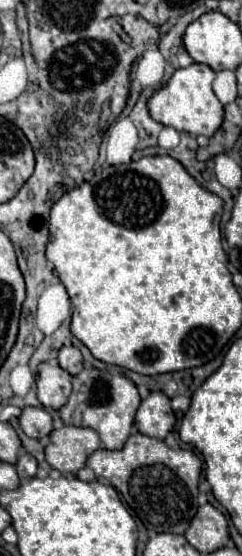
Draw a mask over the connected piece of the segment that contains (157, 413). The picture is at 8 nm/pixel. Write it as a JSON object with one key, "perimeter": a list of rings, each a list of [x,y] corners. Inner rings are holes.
{"perimeter":[[[161,391],[149,393],[137,409],[135,415],[135,427],[149,437],[155,439],[165,439],[165,435],[173,429],[175,425],[175,415],[169,405],[169,397],[163,395]]]}

